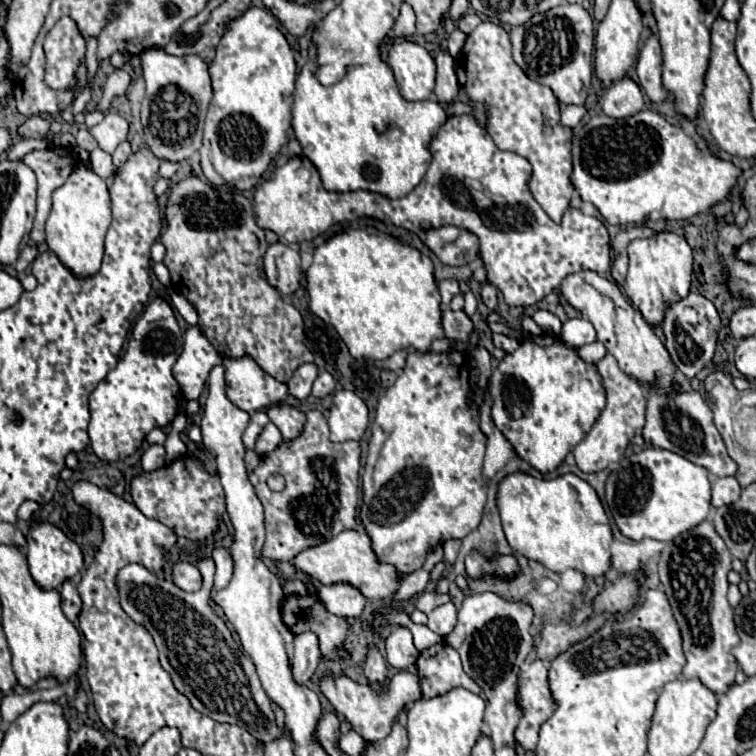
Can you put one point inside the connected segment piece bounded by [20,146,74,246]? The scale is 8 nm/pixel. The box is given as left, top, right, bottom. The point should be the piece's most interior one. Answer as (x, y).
(52, 166)

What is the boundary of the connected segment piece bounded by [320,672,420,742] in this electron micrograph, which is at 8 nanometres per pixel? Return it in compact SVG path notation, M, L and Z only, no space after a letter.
M404 672L404 682L400 682L400 680L402 680L402 676L394 676L388 686L376 690L376 688L370 688L370 686L360 686L358 682L354 682L352 678L344 676L344 674L338 674L338 676L324 674L320 678L320 690L330 700L332 708L338 714L342 714L364 740L376 742L376 740L382 740L384 736L390 734L390 728L396 720L396 714L404 708L406 700L416 700L420 696L418 676L414 676L410 672Z

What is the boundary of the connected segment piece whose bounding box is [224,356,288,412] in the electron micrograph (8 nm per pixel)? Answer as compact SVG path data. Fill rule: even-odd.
M226 358L224 366L234 366L234 406L240 410L256 412L286 400L286 384L262 372L252 358Z

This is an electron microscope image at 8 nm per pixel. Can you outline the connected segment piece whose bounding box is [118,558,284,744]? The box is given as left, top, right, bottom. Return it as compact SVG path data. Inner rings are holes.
M212 558L198 560L198 568L204 578L202 588L198 592L184 592L172 580L156 576L140 564L128 564L118 576L120 604L134 622L152 634L160 650L160 664L198 712L216 722L236 724L268 744L280 738L284 730L276 724L270 698L256 676L256 666L234 640L228 624L212 610Z

